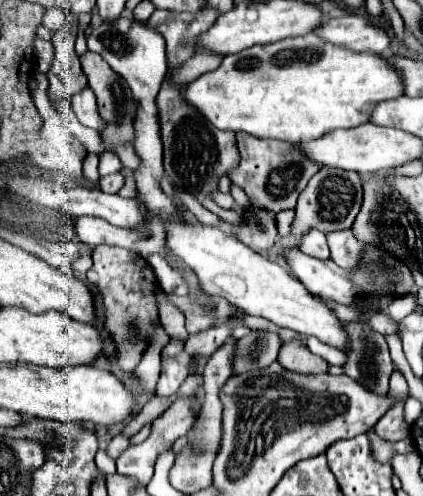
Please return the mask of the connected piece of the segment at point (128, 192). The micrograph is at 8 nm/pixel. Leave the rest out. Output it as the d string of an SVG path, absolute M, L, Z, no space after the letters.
M122 170L122 174L124 174L124 178L126 178L126 184L122 186L122 190L118 192L122 198L134 198L136 196L136 184L134 184L134 174L132 174L132 170Z

